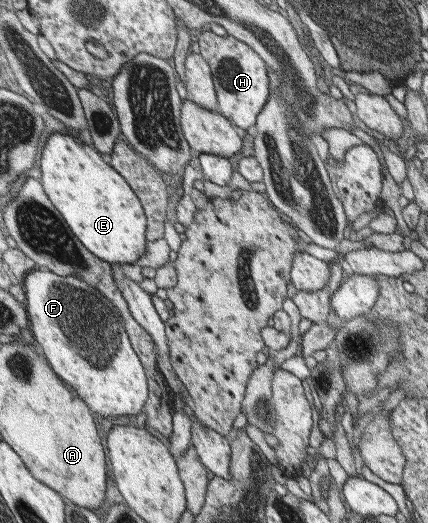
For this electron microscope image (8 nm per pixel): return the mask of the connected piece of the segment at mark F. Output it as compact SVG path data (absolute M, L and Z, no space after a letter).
M36 269L29 273L22 283L33 336L43 348L44 356L49 358L49 362L53 362L52 367L57 376L60 376L65 384L75 388L80 397L85 398L84 401L99 414L135 416L144 412L151 390L148 374L132 346L131 336L129 331L125 330L125 324L115 303L79 275L61 276L53 271Z

